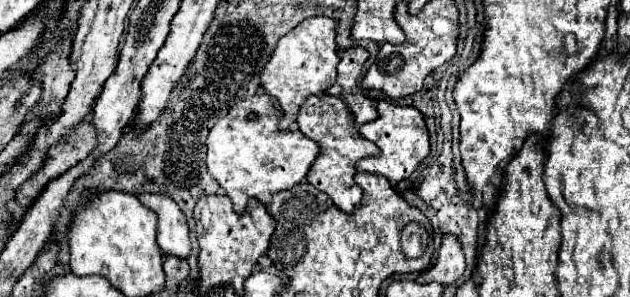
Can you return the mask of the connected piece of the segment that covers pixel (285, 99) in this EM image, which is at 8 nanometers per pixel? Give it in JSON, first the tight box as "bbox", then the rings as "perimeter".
{"bbox":[260,16,340,120],"perimeter":[[[314,16],[300,22],[292,32],[282,36],[260,74],[260,86],[278,100],[284,116],[294,120],[300,104],[312,96],[326,92],[336,80],[336,66],[340,62],[336,54],[336,22],[326,16]]]}

